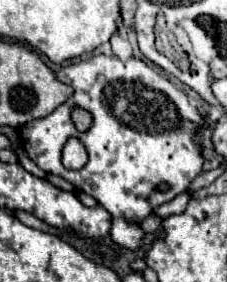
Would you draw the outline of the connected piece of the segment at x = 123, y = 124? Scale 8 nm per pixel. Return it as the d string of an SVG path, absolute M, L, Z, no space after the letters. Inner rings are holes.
M99 54L93 58L81 60L77 64L63 66L57 72L57 78L73 86L75 94L65 104L61 104L57 110L53 110L49 116L31 120L21 128L23 150L41 170L53 172L65 178L67 182L71 182L77 190L93 196L111 214L111 240L125 250L137 252L145 236L141 222L149 214L153 214L157 206L173 200L177 194L187 192L191 182L203 172L203 162L205 162L203 148L195 136L199 128L205 126L205 118L195 106L189 104L189 98L181 88L169 82L159 68L139 58L129 58L127 62L123 62L117 56ZM77 106L91 112L93 116L93 124L85 132L79 132L71 120L71 112ZM69 136L77 136L89 152L89 162L81 170L67 170L61 164L61 150ZM161 184L167 184L167 190L159 190Z

